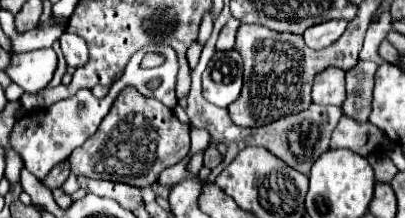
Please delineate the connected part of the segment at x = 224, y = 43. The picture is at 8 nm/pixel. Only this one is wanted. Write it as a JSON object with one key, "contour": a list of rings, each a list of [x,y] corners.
{"contour":[[[234,17],[222,27],[220,37],[218,37],[218,41],[216,41],[216,49],[218,49],[218,51],[228,51],[228,49],[234,47],[234,35],[236,35],[236,29],[238,29],[238,27],[240,27],[240,21],[236,21]]]}

